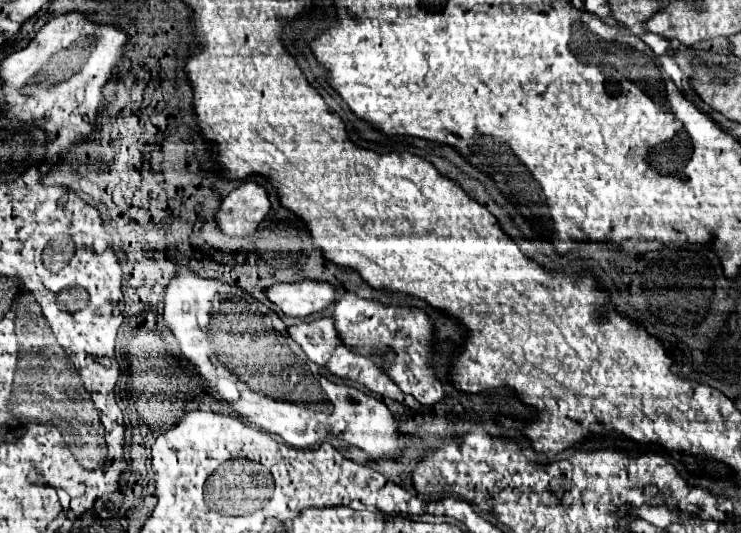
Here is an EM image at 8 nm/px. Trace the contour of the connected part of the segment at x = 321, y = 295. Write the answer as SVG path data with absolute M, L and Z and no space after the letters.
M302 280L296 284L274 284L268 288L266 298L278 306L284 316L306 318L326 310L334 302L334 286L328 282Z

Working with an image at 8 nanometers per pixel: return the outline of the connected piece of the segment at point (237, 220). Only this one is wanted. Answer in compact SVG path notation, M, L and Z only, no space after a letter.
M242 182L220 204L214 220L228 236L250 236L270 212L270 200L264 186Z

